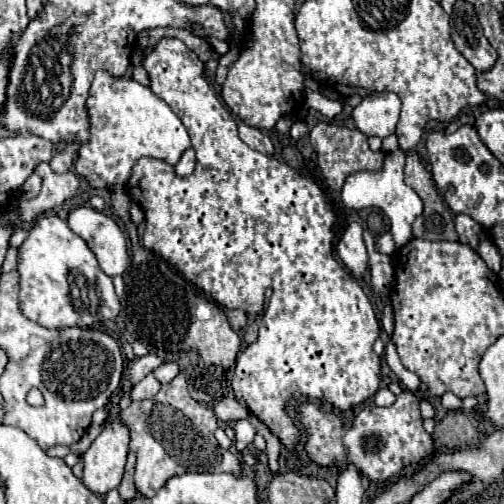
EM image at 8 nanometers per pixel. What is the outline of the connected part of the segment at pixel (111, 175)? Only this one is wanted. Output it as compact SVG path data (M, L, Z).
M99 70L89 88L87 114L91 136L79 150L75 172L93 188L125 184L133 162L143 156L163 158L169 164L177 164L179 152L191 146L189 134L179 116L147 86L127 76L113 76L107 70Z

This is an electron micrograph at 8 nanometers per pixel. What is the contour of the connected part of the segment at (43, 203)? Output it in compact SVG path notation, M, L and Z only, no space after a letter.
M39 164L39 168L35 172L43 178L43 188L37 198L19 204L17 218L23 224L33 222L39 214L55 208L55 204L61 204L67 198L77 196L81 190L81 178L73 170L69 170L65 174L55 174L55 172L51 172L49 164Z

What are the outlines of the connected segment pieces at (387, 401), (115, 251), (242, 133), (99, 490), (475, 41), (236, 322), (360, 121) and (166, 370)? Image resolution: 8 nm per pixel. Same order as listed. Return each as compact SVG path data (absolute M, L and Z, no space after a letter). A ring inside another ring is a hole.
M381 388L375 394L375 406L391 406L395 402L395 394L389 388Z
M77 208L69 214L67 224L89 244L107 276L115 277L125 272L129 258L127 240L115 220L93 208Z
M239 122L239 138L253 150L259 150L263 154L273 154L271 138L265 132L261 132L259 128L253 128L245 122Z
M113 414L109 426L91 442L83 456L85 468L81 482L95 494L107 494L117 488L123 478L123 468L129 452L127 426Z
M453 10L451 36L453 36L455 48L465 56L465 60L477 72L485 72L495 66L497 52L483 36L483 30L479 28L479 22L473 10Z
M223 310L223 312L235 332L239 332L247 324L247 314L243 310Z
M395 92L371 94L361 100L359 106L353 108L353 122L357 130L365 136L387 138L395 134L395 126L399 122L401 100Z
M165 362L165 364L161 364L153 374L155 374L155 378L157 378L161 384L167 384L167 382L171 382L171 380L179 374L179 366L177 366L175 362Z

